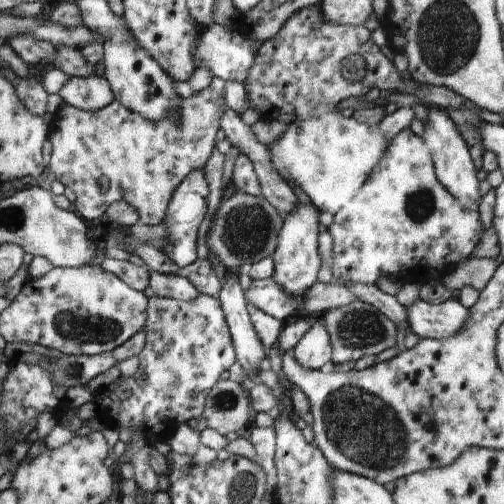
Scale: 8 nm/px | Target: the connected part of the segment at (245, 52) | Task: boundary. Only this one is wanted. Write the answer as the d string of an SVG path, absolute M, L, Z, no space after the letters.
M212 23L200 30L198 67L207 67L214 77L243 84L247 70L255 59L255 41L246 38L237 29Z

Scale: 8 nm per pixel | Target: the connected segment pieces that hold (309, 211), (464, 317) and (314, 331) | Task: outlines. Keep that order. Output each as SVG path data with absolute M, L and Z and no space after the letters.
M300 204L291 213L283 216L284 224L278 237L277 250L271 254L275 266L271 277L284 288L286 294L294 297L302 297L308 292L310 286L316 282L316 276L320 270L318 238L320 213L314 204L310 207Z
M456 296L440 304L424 302L424 300L418 298L410 306L404 308L409 330L414 332L414 334L418 334L421 339L443 339L452 337L456 333L460 333L460 330L465 326L465 322L472 316L470 310L462 306Z
M318 320L293 348L292 354L302 368L320 369L331 360L331 342L326 327Z

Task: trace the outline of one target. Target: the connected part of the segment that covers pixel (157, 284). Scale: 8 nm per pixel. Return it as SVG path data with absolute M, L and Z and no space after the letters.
M149 271L149 287L153 295L162 298L176 299L188 302L199 296L200 291L193 283L178 275L165 275L156 271Z

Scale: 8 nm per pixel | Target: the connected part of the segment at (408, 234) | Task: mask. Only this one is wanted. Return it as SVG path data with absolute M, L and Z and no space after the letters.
M408 127L389 142L390 146L380 164L369 174L368 180L349 204L334 215L328 227L333 236L333 259L330 262L332 282L372 286L378 286L382 278L390 278L402 284L437 282L465 261L482 237L484 226L479 211L467 209L454 194L446 190L437 178L432 152L424 139Z

